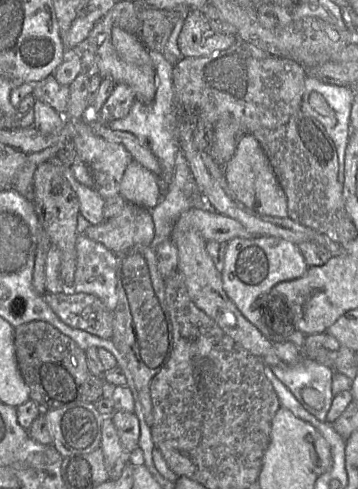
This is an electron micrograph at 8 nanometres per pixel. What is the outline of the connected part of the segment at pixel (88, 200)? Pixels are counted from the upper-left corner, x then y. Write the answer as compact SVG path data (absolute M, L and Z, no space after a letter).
M54 160L59 165L64 177L70 184L79 200L79 213L91 224L98 225L105 221L103 215L104 199L93 189L79 183L71 168L65 168L63 164Z

